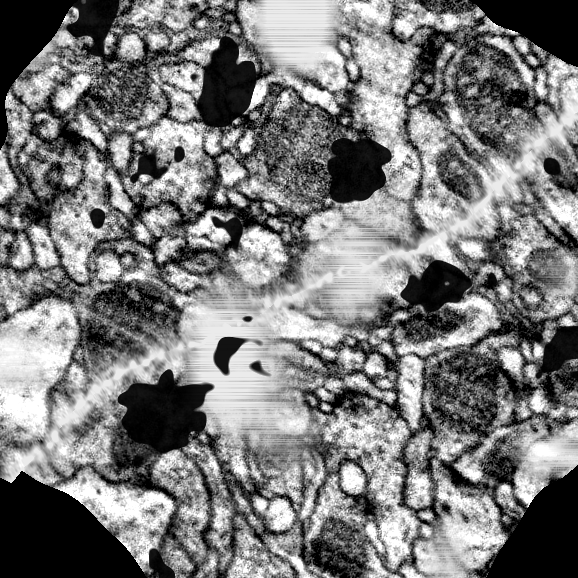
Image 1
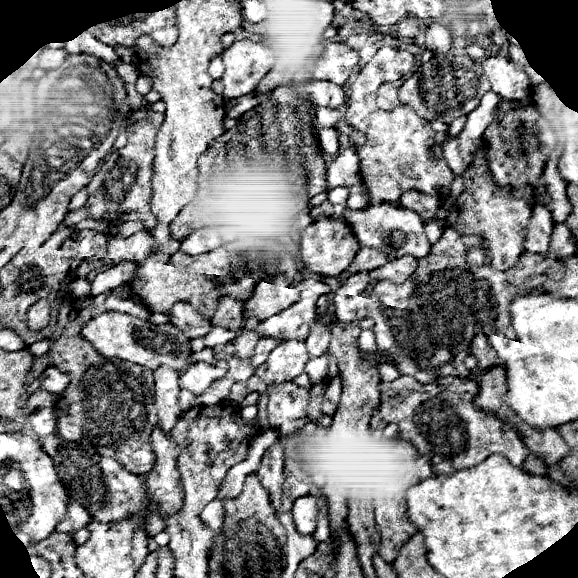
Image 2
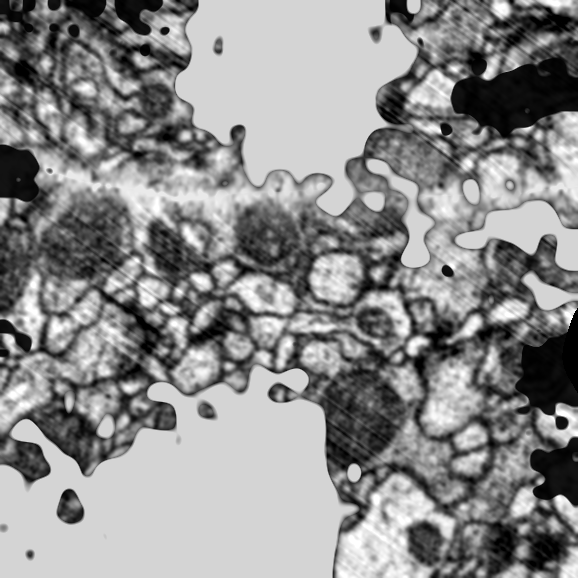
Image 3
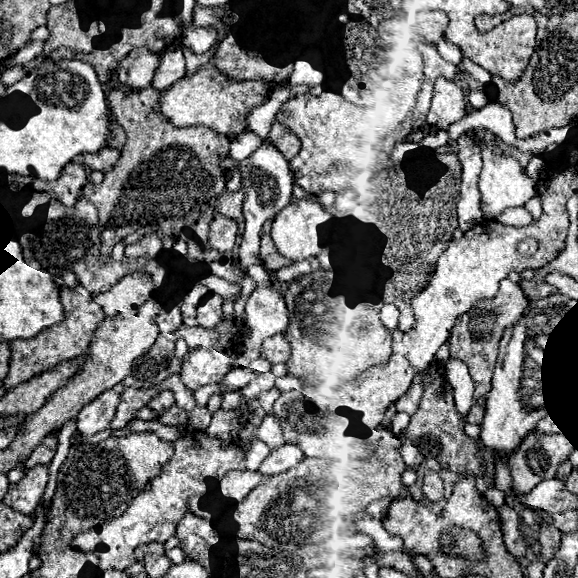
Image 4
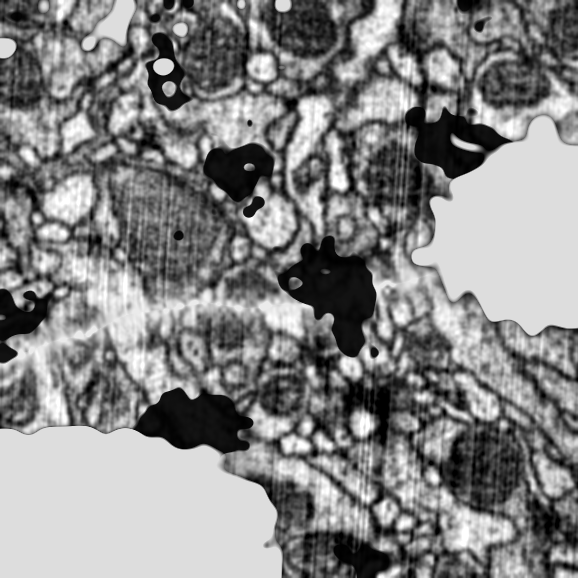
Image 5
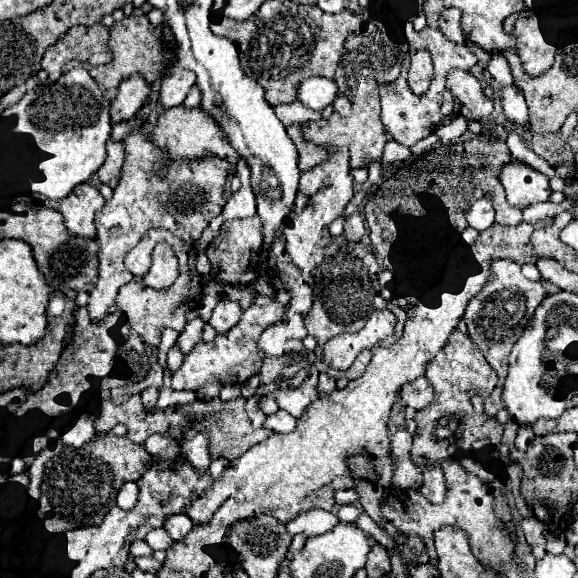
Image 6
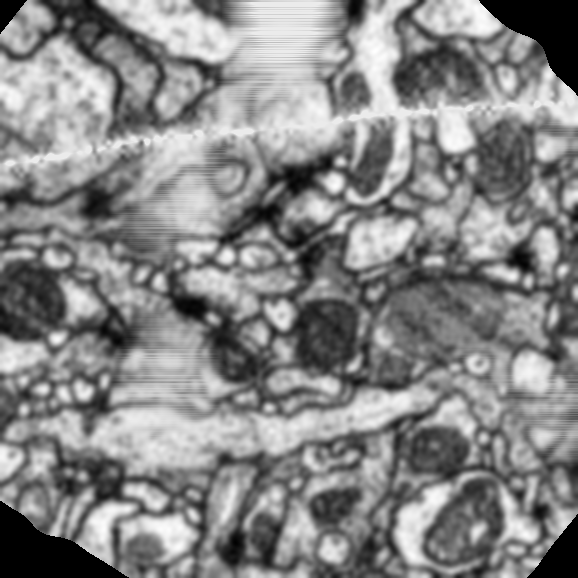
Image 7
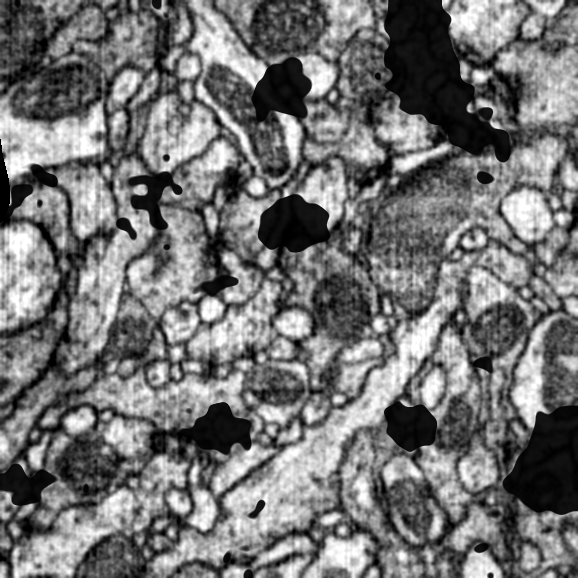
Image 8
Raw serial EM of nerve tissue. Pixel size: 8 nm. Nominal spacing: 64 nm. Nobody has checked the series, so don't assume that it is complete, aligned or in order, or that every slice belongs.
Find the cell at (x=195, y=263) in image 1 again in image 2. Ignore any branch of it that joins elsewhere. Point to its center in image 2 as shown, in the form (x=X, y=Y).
(x=370, y=259)

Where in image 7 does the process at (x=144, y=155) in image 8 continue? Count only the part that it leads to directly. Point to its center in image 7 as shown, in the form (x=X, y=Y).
(x=295, y=97)

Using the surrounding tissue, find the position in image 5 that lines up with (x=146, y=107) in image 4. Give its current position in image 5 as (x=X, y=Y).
(x=425, y=101)

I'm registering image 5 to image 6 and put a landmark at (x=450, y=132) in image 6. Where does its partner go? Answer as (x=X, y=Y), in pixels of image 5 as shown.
(x=141, y=151)

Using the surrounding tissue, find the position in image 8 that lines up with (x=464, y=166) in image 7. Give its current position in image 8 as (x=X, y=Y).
(x=343, y=92)

